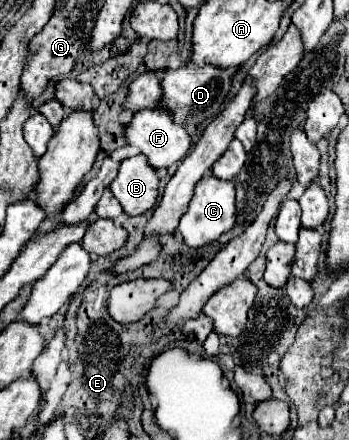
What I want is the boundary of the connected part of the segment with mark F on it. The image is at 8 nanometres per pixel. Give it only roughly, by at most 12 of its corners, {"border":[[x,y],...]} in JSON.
{"border":[[165,109],[135,113],[123,137],[153,169],[179,163],[191,147]]}

